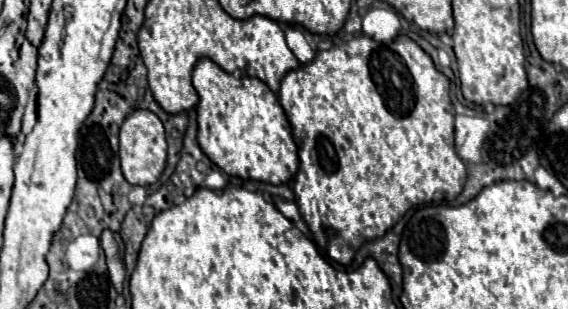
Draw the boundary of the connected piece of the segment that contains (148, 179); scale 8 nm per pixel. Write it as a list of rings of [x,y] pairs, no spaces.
[[[136,109],[120,126],[120,164],[130,185],[148,187],[156,183],[166,167],[166,135],[160,119],[152,111]]]

